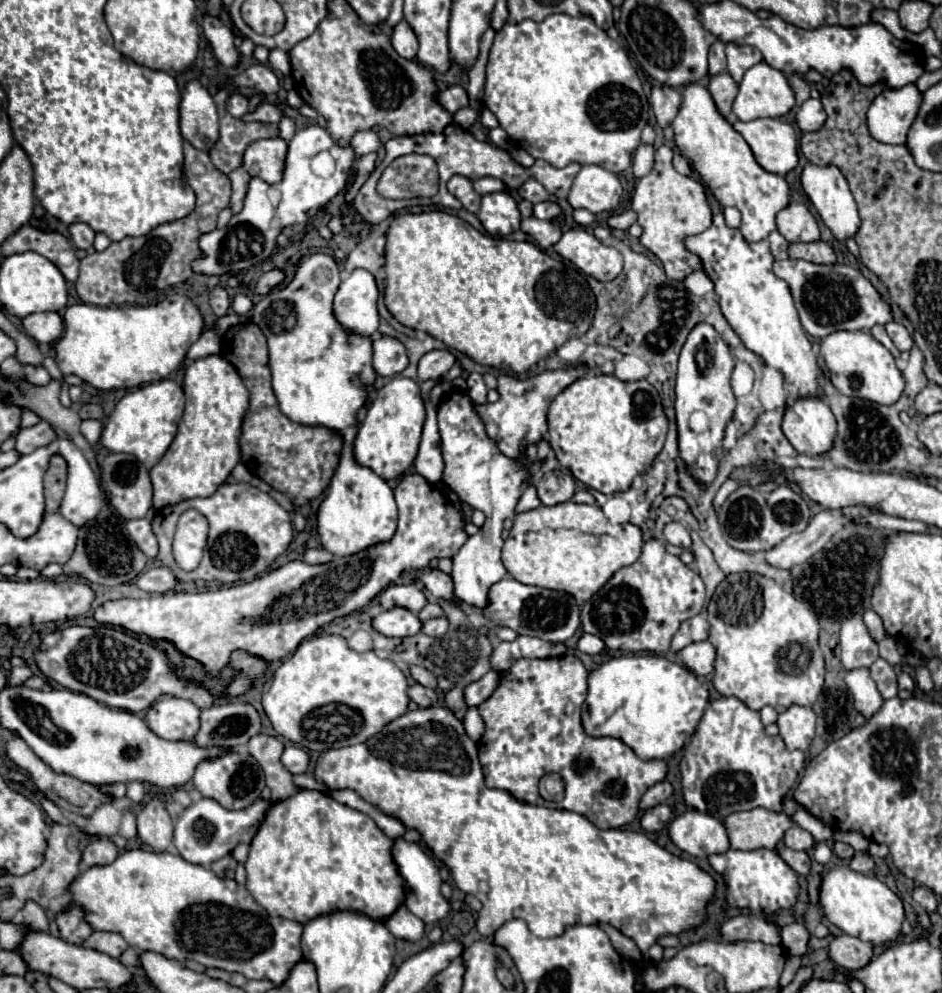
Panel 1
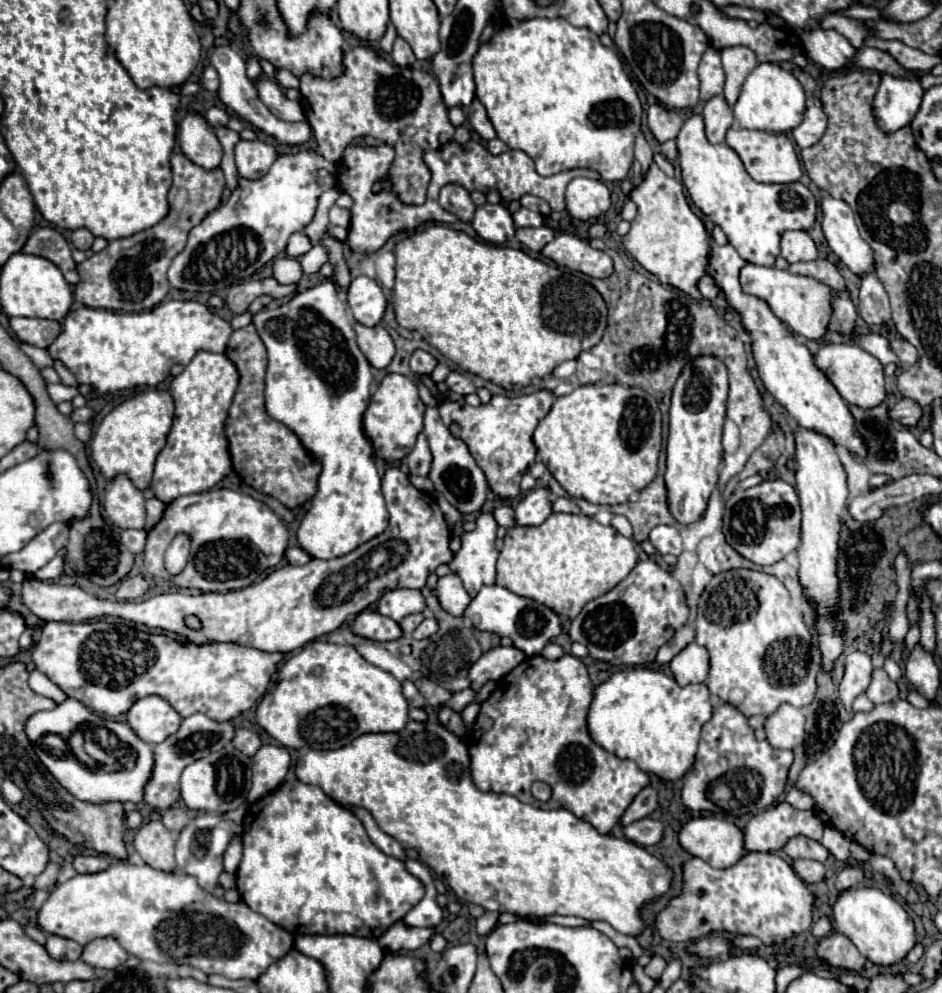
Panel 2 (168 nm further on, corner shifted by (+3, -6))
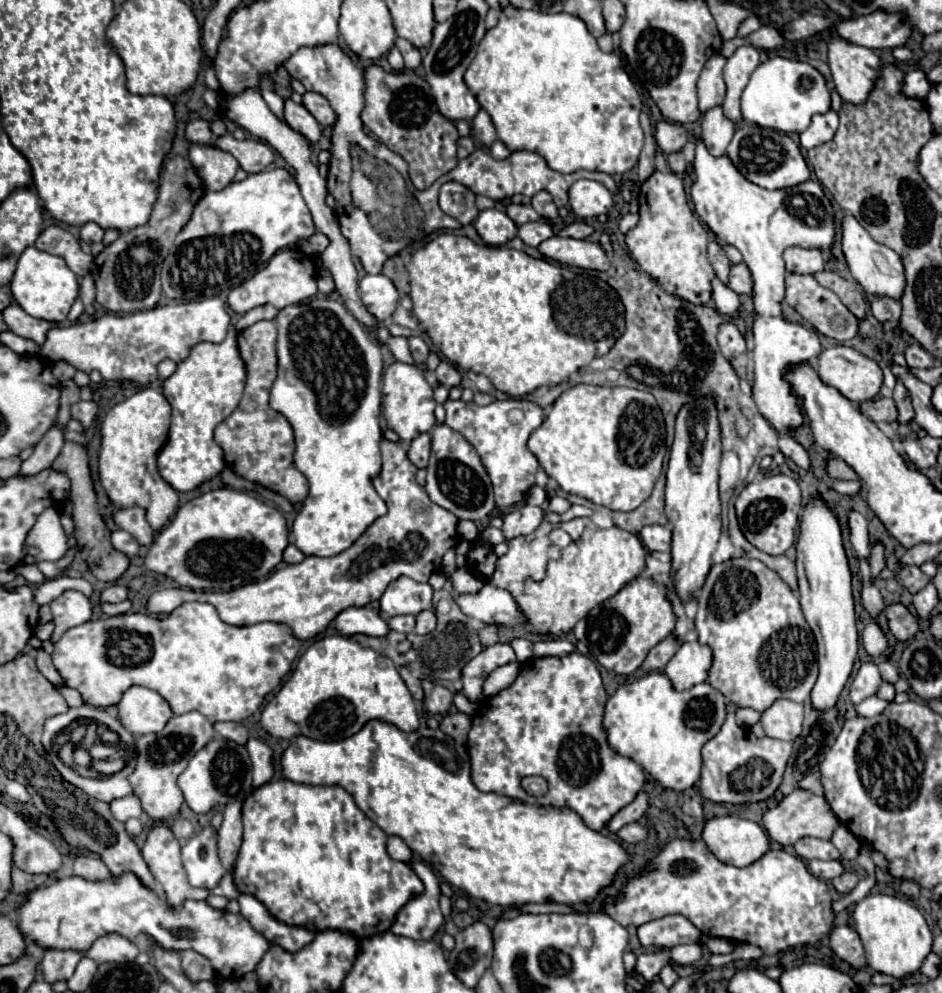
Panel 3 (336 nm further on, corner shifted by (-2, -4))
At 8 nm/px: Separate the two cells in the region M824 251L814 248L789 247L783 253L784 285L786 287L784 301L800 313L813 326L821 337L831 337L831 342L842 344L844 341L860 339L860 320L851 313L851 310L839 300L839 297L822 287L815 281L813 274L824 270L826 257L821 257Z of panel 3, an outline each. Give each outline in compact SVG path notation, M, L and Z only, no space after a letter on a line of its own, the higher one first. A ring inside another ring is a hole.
M789 247L783 253L785 272L813 275L824 270L824 251L814 248Z
M785 272L784 285L786 287L784 301L800 313L803 318L813 326L821 337L831 337L831 342L842 344L844 341L860 339L860 320L851 313L851 310L839 300L839 297L822 287L815 281L813 275L795 272Z

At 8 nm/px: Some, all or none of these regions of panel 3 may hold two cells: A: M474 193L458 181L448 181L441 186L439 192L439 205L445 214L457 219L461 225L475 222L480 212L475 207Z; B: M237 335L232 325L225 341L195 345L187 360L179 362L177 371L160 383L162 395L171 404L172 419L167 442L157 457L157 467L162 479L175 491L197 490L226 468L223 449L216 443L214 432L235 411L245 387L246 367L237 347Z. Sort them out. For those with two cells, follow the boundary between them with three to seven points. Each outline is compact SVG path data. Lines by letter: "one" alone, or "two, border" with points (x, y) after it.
A: one
B: one

